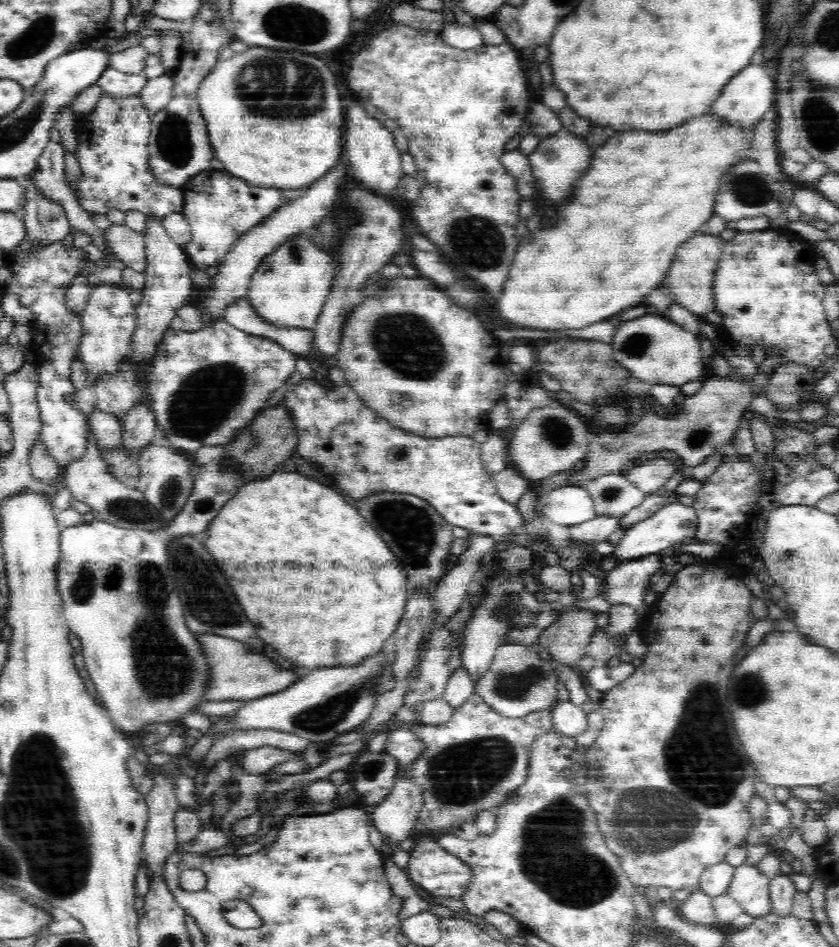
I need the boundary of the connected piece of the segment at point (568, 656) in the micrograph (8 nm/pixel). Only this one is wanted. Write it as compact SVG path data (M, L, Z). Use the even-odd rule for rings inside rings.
M590 610L571 611L561 613L557 621L553 622L539 634L538 647L548 650L551 660L560 664L571 665L572 662L580 661L587 654L588 644L592 635L600 629L598 618L600 614Z

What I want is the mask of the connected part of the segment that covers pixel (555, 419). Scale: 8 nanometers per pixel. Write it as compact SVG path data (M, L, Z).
M558 403L554 406L534 408L510 434L509 465L535 483L551 475L560 474L574 468L578 461L587 456L591 439L590 427L586 420L569 406Z

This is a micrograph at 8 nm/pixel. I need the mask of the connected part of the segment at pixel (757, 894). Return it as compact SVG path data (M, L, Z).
M744 863L735 867L727 893L740 904L743 912L753 917L763 917L771 910L770 883L771 880L758 867Z

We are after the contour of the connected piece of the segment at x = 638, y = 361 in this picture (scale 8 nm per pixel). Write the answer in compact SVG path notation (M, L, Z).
M646 313L633 320L620 322L610 345L614 349L615 361L627 368L632 376L650 384L666 383L680 387L686 382L703 379L708 372L702 360L698 336L664 315Z

